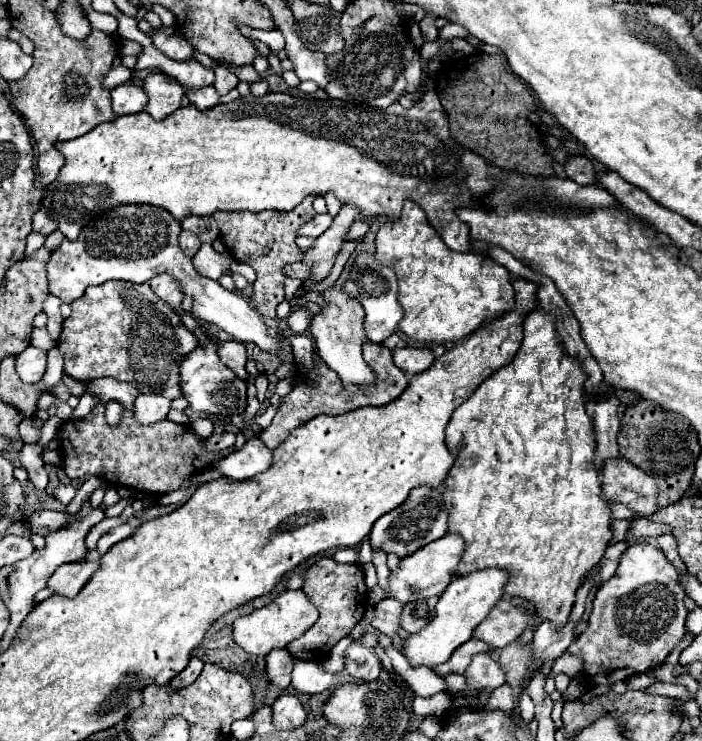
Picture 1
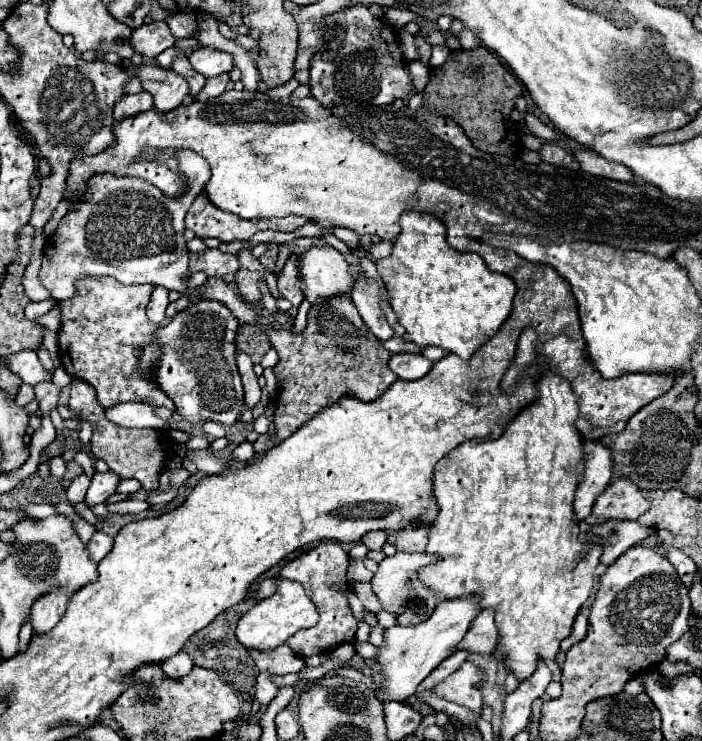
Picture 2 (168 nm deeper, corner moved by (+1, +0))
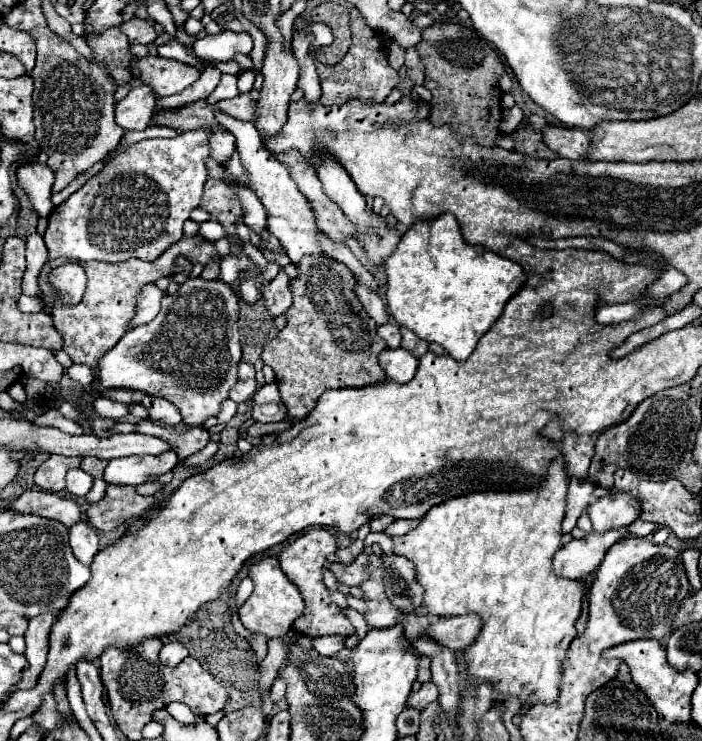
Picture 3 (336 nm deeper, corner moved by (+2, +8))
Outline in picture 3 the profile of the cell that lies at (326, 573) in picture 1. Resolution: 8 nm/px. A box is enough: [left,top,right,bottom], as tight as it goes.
[279,529,355,639]

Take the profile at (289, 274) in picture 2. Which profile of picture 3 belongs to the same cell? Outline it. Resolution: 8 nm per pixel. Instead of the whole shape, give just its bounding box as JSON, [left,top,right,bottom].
[261,271,293,317]

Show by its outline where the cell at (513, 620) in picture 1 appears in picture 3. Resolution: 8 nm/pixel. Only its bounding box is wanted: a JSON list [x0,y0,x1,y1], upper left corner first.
[425,613,483,651]

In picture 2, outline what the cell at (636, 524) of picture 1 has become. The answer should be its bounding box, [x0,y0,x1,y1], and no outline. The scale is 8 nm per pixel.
[588,521,650,565]

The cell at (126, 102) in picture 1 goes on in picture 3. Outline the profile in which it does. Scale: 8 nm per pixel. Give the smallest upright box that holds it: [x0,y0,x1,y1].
[115,85,155,131]

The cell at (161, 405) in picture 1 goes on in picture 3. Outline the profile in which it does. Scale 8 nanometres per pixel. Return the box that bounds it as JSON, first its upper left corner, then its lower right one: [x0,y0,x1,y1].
[93,397,129,421]

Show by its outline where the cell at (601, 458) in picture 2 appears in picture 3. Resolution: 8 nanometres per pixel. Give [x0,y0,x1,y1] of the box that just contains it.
[563,477,595,533]

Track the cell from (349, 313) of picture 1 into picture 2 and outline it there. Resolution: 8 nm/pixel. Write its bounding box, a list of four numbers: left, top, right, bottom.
[298,243,352,303]

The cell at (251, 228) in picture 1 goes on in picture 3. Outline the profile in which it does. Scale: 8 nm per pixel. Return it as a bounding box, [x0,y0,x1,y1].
[199,177,245,235]

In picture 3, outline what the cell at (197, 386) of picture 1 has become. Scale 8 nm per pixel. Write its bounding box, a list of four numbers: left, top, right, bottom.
[99,277,241,425]

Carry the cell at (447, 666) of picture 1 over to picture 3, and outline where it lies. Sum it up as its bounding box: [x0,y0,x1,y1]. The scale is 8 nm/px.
[417,657,431,683]

